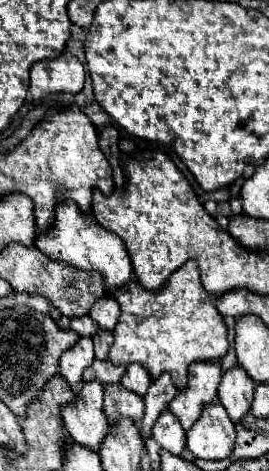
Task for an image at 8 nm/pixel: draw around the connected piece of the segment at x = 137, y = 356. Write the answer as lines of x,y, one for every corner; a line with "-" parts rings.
188,260
158,290
144,290
138,282
126,284
114,292
120,304
120,320
114,332
114,344
110,346
112,364
142,364
152,378
162,372
170,372
176,388
186,386
188,366
194,360
220,360
228,350
226,324
216,312
212,298
200,284
198,262

